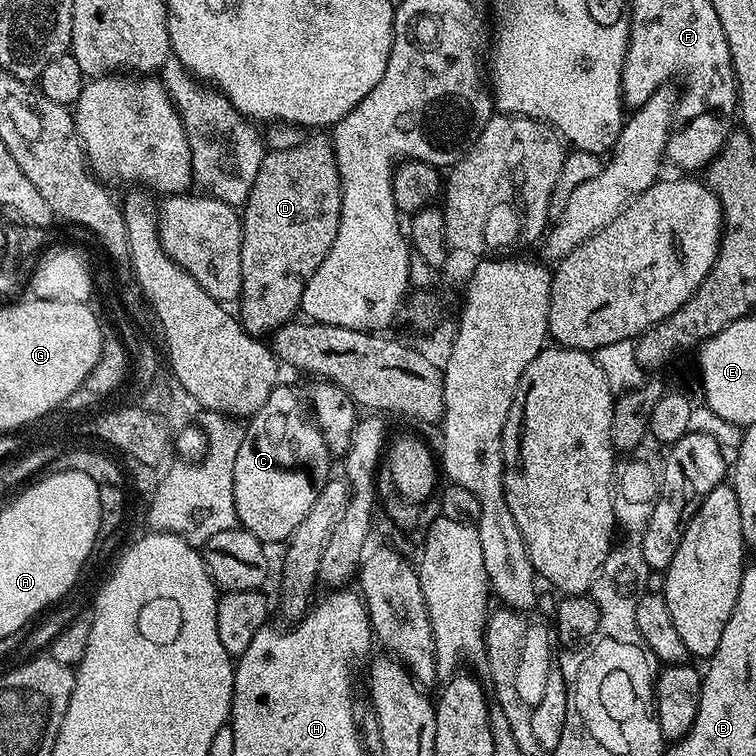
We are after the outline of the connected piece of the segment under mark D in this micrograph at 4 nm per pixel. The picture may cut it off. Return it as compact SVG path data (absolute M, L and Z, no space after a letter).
M308 134L305 140L280 148L277 152L265 151L262 166L258 166L258 178L248 195L248 203L243 205L242 219L242 290L238 301L238 319L245 332L257 338L274 334L282 325L300 312L302 294L306 282L322 266L334 238L338 238L342 194L336 151L332 137L328 134Z

